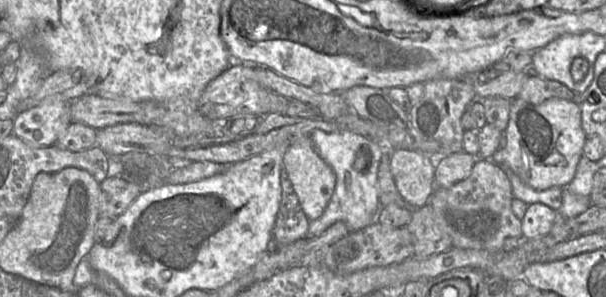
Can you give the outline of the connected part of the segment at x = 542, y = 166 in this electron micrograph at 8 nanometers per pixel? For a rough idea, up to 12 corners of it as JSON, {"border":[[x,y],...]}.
{"border":[[511,102],[488,160],[535,190],[573,180],[587,140],[579,103]]}

